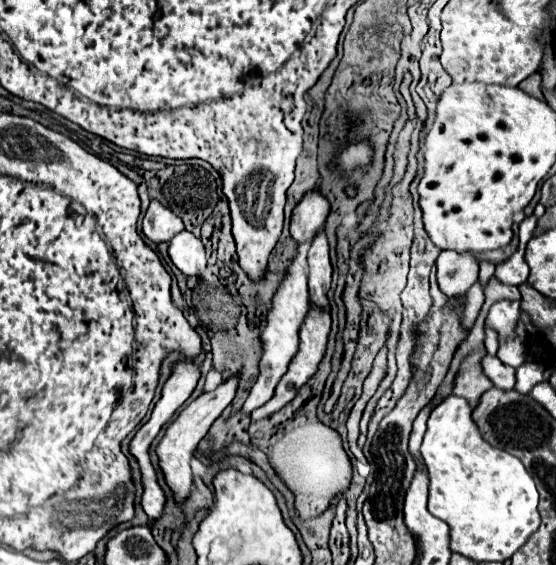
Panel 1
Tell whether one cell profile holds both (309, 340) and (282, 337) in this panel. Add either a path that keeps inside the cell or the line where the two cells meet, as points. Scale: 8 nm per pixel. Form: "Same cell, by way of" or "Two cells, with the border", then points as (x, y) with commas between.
Two cells, with the border (283, 377), (292, 363), (292, 358), (298, 353), (300, 328), (306, 316), (308, 316), (308, 312), (310, 312), (311, 304)

